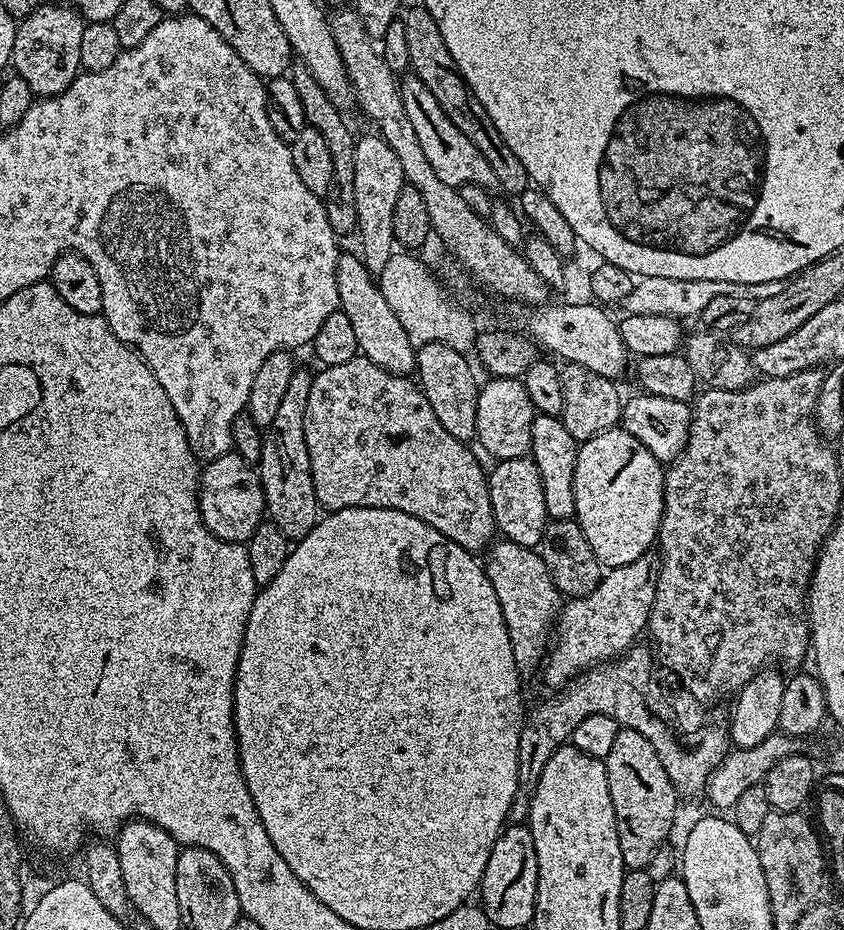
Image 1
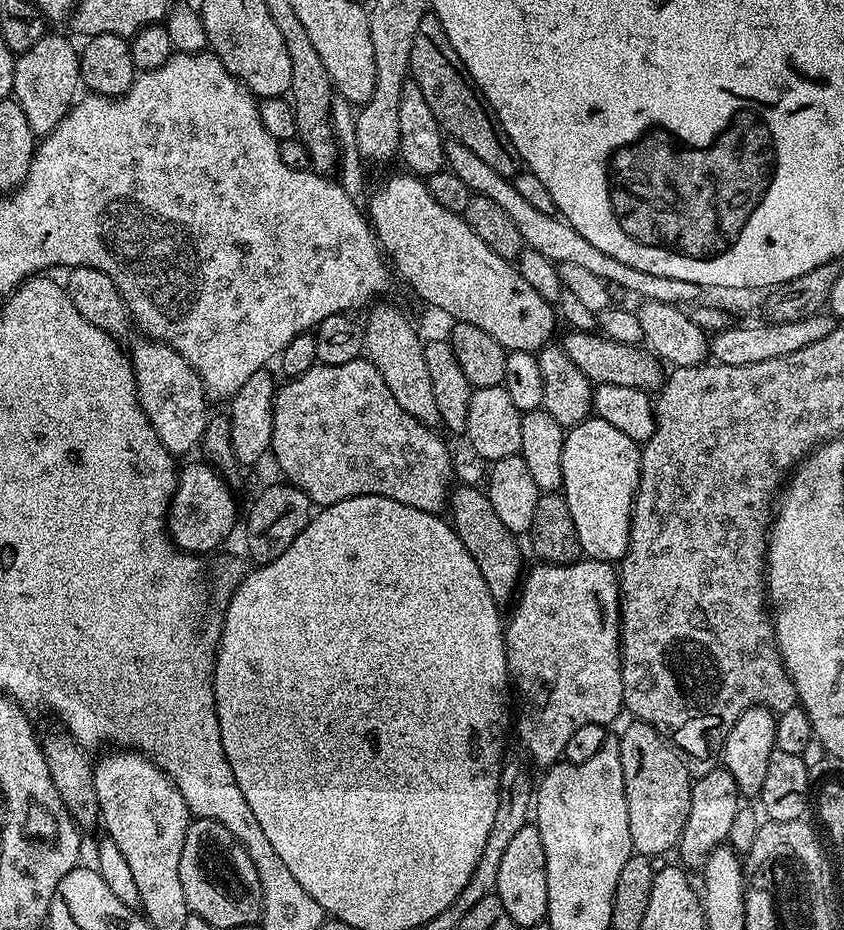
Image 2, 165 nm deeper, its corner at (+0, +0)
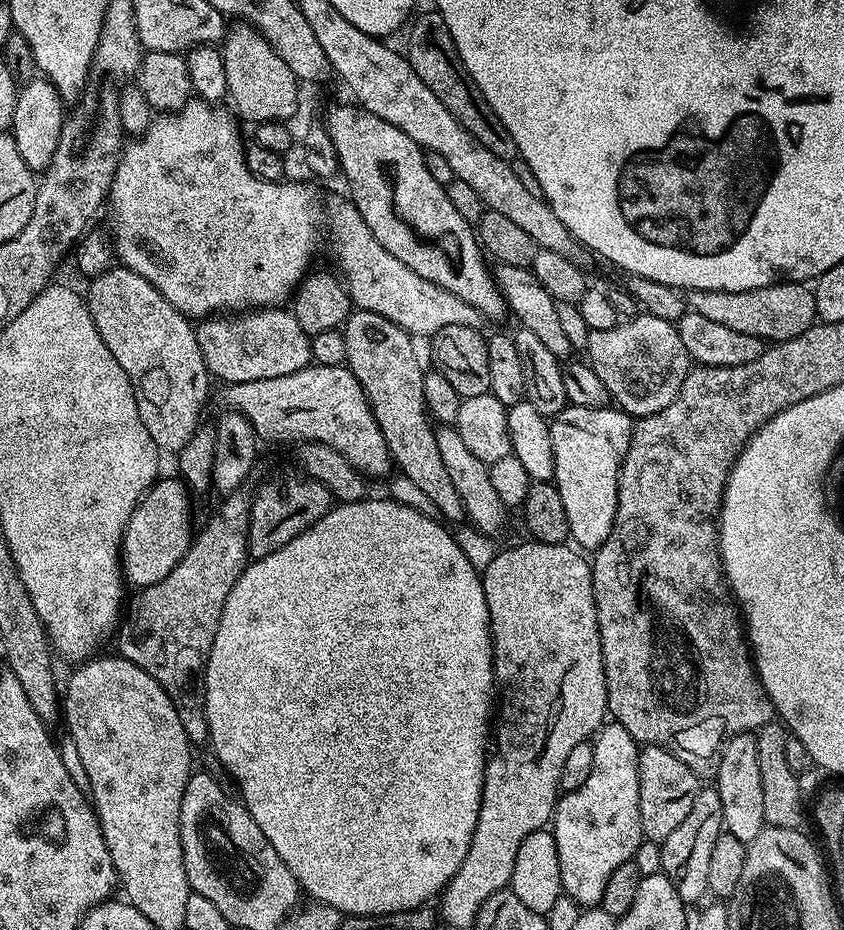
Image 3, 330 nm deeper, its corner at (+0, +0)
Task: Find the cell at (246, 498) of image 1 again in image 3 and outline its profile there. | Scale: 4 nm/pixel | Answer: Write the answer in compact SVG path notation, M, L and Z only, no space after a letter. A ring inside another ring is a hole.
M180 478L174 480L157 479L156 483L140 497L140 502L130 514L130 522L124 531L124 541L120 543L120 566L122 575L133 589L139 590L154 586L154 582L162 582L178 562L186 554L186 550L192 545L194 539L194 527L192 528L192 504L188 501L190 492L184 481Z

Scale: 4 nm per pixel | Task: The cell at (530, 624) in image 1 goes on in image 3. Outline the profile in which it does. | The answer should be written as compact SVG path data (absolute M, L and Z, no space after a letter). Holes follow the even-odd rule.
M353 311L342 325L346 338L346 367L358 378L372 408L374 418L386 438L392 463L441 512L445 521L465 519L462 498L446 474L438 451L436 428L428 415L422 394L425 369L420 368L413 337L402 326L382 318L377 312Z

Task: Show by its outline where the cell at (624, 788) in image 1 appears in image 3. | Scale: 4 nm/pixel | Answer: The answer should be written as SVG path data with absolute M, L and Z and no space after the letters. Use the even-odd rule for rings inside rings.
M649 744L640 748L638 806L645 841L663 842L666 838L670 838L675 828L686 819L690 805L694 803L694 798L702 787L701 781L696 781L695 774L687 766L689 767L675 751L660 748L657 744Z

